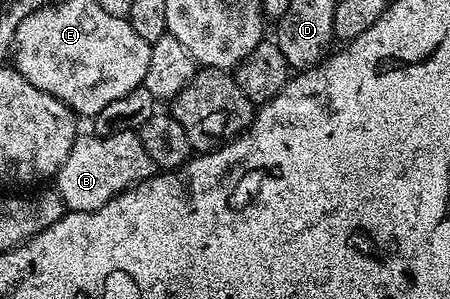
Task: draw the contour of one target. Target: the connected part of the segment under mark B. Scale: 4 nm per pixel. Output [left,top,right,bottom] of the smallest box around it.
[54,132,157,211]

